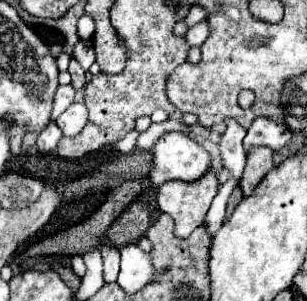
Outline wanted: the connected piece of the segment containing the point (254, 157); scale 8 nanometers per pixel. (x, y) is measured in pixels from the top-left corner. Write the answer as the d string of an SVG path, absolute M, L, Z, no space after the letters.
M256 147L250 151L248 159L246 159L246 169L240 181L242 191L246 193L246 197L256 189L256 185L264 179L264 175L274 167L272 163L272 151L268 147Z

